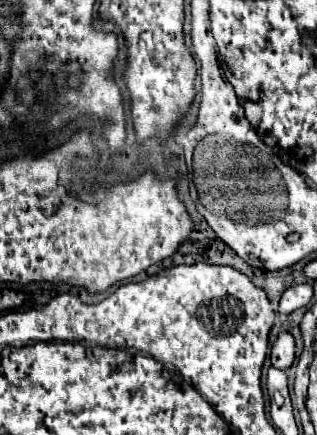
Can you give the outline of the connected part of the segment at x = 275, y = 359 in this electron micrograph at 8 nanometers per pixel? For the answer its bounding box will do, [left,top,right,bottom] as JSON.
[270,331,294,371]

